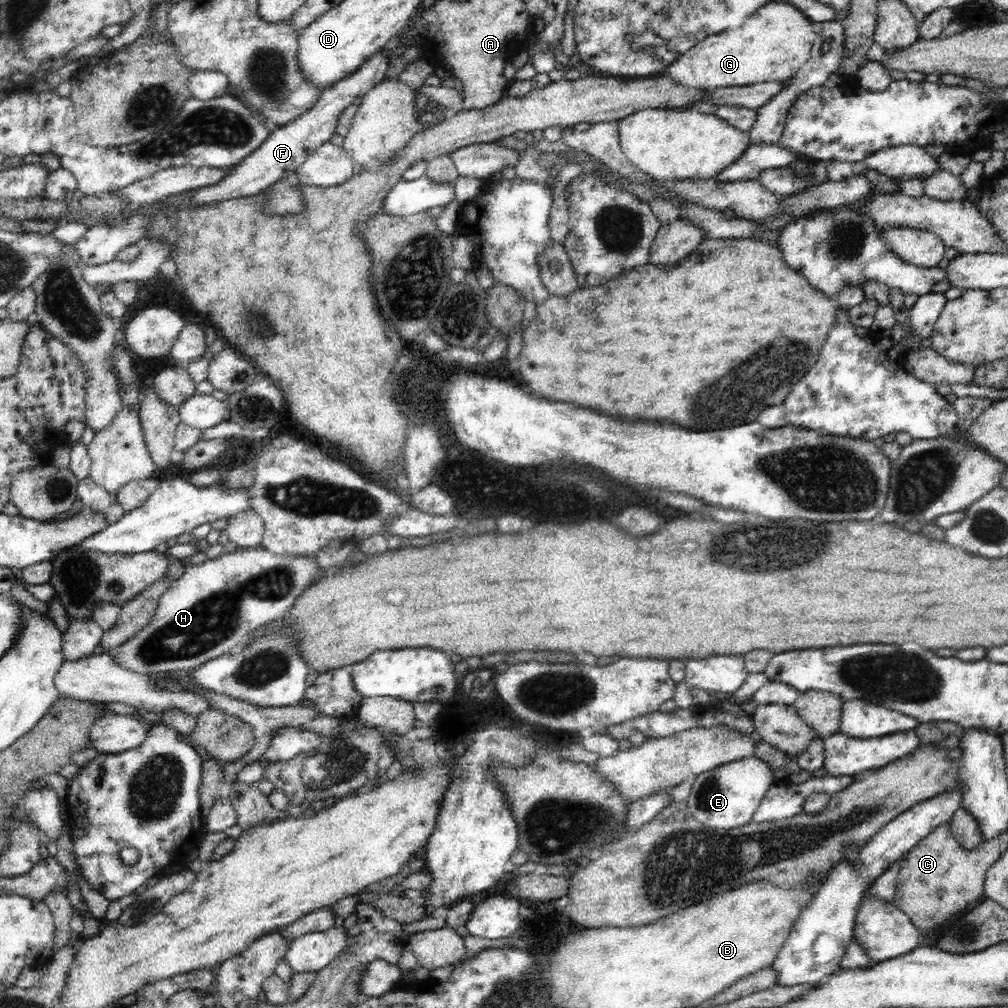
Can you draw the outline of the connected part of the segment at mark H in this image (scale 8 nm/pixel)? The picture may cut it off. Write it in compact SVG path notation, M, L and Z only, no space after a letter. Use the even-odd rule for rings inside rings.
M260 545L256 548L237 548L235 552L223 552L215 559L197 565L189 564L184 573L162 593L152 620L136 632L131 640L117 648L115 662L125 670L141 676L170 672L190 672L208 660L228 655L232 648L244 644L246 638L264 624L282 618L294 600L302 594L306 584L318 572L316 557L280 556Z

